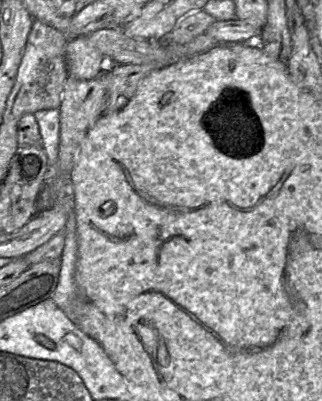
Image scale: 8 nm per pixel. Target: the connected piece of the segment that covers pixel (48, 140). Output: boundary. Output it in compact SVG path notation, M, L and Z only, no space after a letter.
M45 109L34 113L42 137L42 146L47 154L50 168L55 168L59 153L60 112Z

